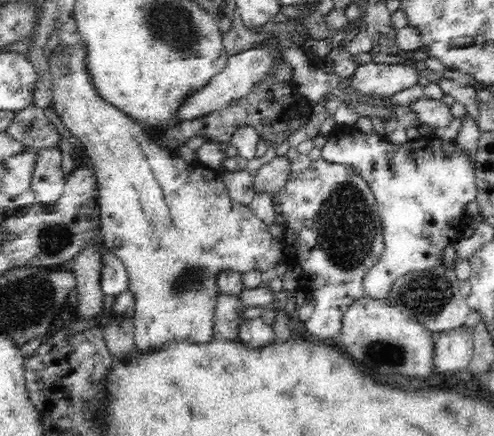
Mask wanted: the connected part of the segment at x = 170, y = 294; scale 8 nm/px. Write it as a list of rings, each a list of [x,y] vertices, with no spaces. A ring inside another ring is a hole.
[[[77,34],[71,37],[76,37],[76,44],[66,48],[66,54],[64,56],[57,56],[57,54],[51,54],[48,57],[48,62],[51,62],[53,68],[49,69],[52,77],[52,98],[51,106],[57,115],[62,118],[62,124],[76,136],[82,144],[82,148],[85,148],[85,155],[92,160],[92,168],[95,170],[96,175],[96,204],[100,211],[100,224],[101,231],[104,233],[104,246],[118,259],[121,260],[121,264],[126,268],[127,276],[129,279],[129,290],[132,292],[134,299],[136,299],[135,314],[133,315],[133,325],[135,328],[135,346],[137,354],[152,354],[161,348],[163,345],[170,345],[172,343],[182,343],[188,341],[194,345],[204,345],[211,342],[213,339],[213,316],[215,315],[215,309],[218,304],[219,284],[217,279],[221,273],[224,272],[238,272],[245,274],[251,270],[259,270],[263,274],[273,273],[276,265],[284,259],[288,259],[286,253],[286,247],[282,244],[281,238],[273,238],[266,226],[253,212],[249,206],[244,204],[235,203],[228,194],[226,185],[222,180],[222,172],[219,169],[211,169],[208,166],[204,166],[198,160],[194,163],[188,163],[184,161],[178,152],[170,151],[166,147],[160,147],[148,134],[146,133],[146,127],[142,129],[141,123],[136,123],[131,118],[127,118],[122,112],[117,110],[115,106],[103,102],[99,98],[99,94],[92,87],[91,80],[88,79],[88,71],[85,68],[85,47],[83,42],[77,36]]]

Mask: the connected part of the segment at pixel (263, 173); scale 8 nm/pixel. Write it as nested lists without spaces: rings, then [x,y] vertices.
[[[286,155],[276,156],[263,164],[254,172],[254,192],[272,194],[278,192],[289,179],[290,166],[290,159]]]

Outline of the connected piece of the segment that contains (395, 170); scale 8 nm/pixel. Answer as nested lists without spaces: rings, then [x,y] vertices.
[[[331,124],[326,140],[320,156],[332,164],[352,165],[354,171],[368,181],[375,196],[383,226],[385,251],[364,276],[364,293],[373,300],[388,300],[393,285],[400,278],[440,267],[444,248],[458,242],[463,236],[463,229],[467,225],[464,222],[466,205],[477,196],[474,153],[466,153],[458,148],[454,139],[443,140],[437,136],[420,136],[406,144],[392,144],[384,135],[363,133],[354,125]]]

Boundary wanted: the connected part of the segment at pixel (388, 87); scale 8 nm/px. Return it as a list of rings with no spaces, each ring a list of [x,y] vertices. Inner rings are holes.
[[[369,61],[356,68],[351,86],[361,94],[394,96],[400,90],[418,85],[418,71],[405,64],[381,64]]]

